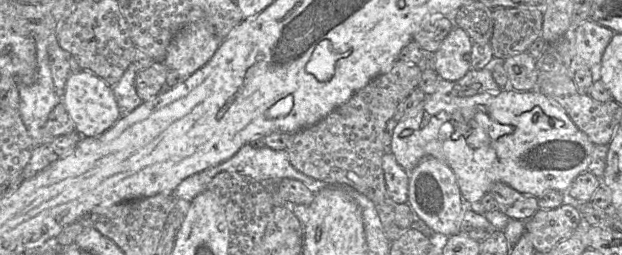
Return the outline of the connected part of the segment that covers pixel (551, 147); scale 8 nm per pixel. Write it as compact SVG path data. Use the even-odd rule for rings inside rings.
M511 90L501 91L499 94L482 93L470 97L452 97L444 100L433 99L426 96L422 104L411 111L408 114L408 117L402 119L396 125L392 135L391 153L395 156L398 164L408 172L410 172L426 158L433 157L444 162L454 172L463 200L470 204L479 203L483 196L489 192L491 186L498 182L507 184L521 194L533 195L535 197L539 197L549 190L556 190L565 193L568 191L573 180L579 174L588 171L589 164L592 160L594 147L595 144L593 144L588 136L573 123L573 121L558 103L554 102L537 90L526 92Z

